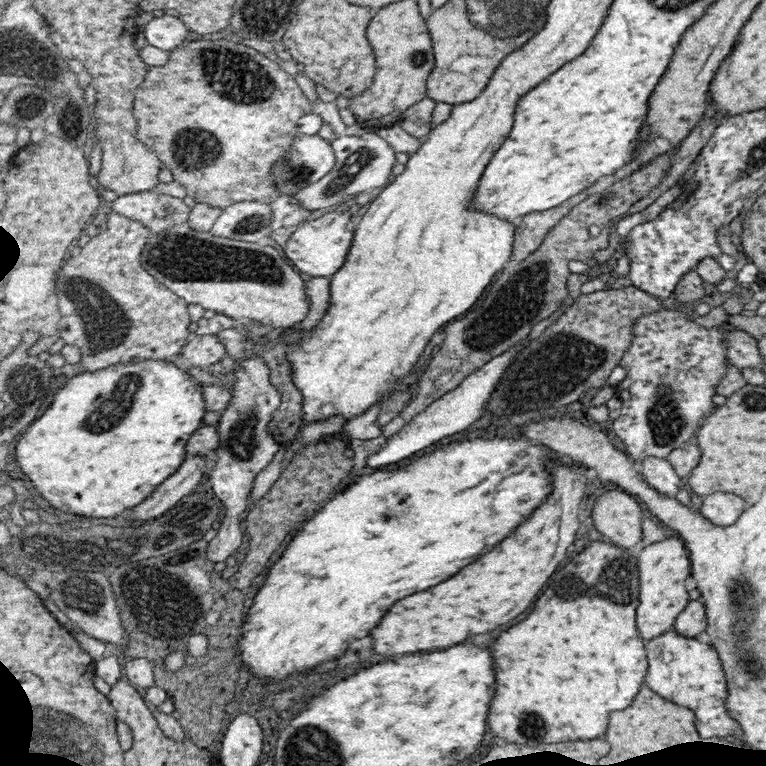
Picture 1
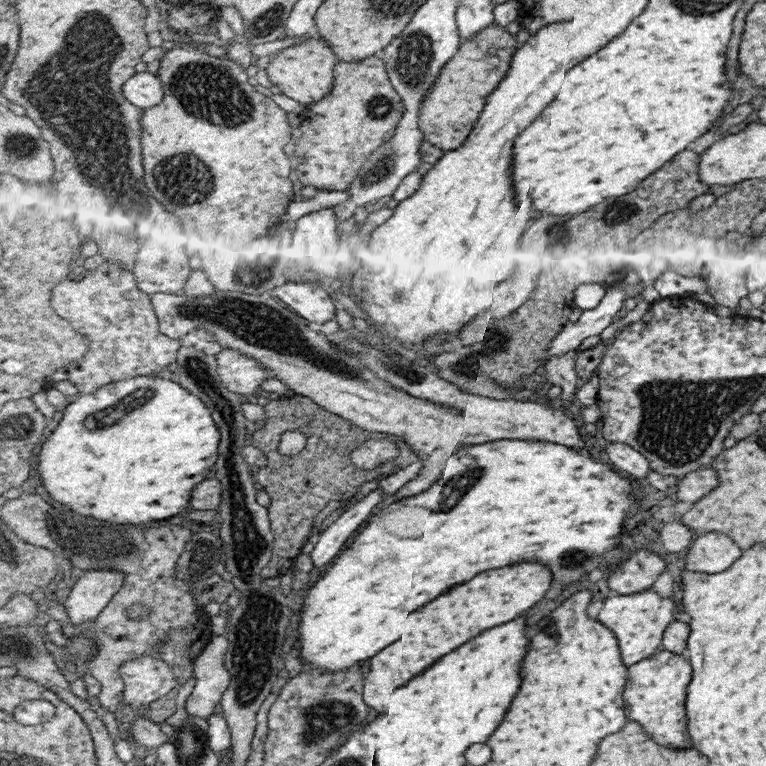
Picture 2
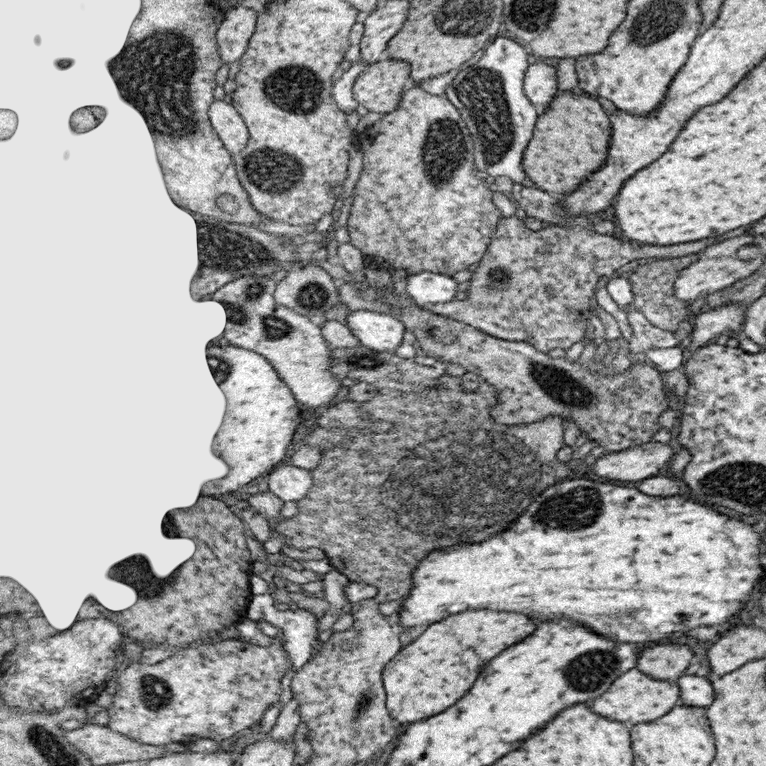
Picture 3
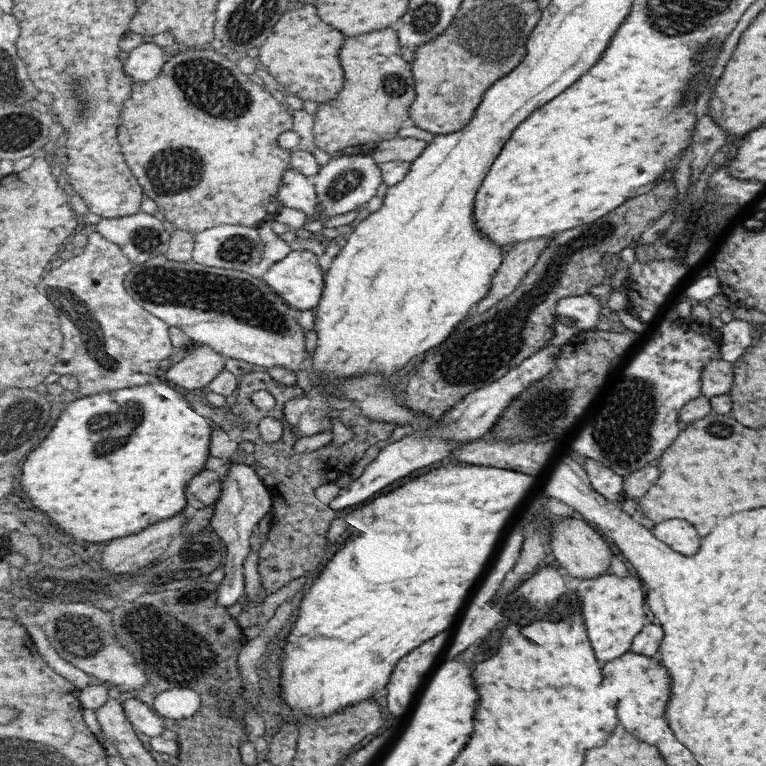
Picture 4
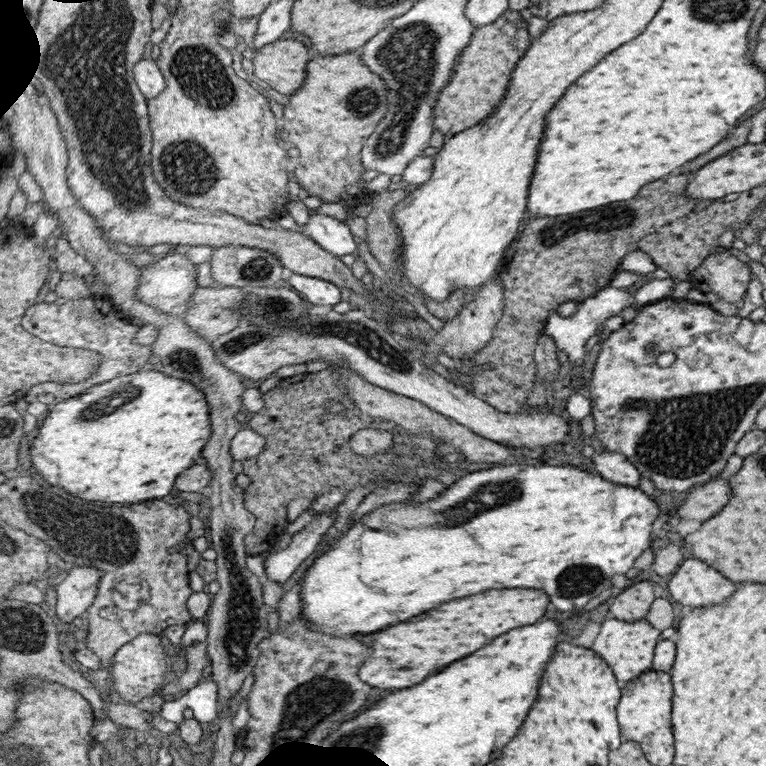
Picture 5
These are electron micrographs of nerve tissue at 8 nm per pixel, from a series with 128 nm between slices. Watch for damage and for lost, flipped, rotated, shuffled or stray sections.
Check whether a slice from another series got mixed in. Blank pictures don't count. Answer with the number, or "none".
none

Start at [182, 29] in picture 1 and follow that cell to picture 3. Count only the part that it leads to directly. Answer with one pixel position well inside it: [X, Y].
[226, 118]

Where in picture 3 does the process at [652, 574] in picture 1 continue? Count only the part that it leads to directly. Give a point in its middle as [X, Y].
[639, 699]

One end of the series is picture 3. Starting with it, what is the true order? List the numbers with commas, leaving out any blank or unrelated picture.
3, 5, 2, 4, 1

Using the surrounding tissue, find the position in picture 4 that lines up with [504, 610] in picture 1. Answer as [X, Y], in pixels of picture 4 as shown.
[465, 639]

